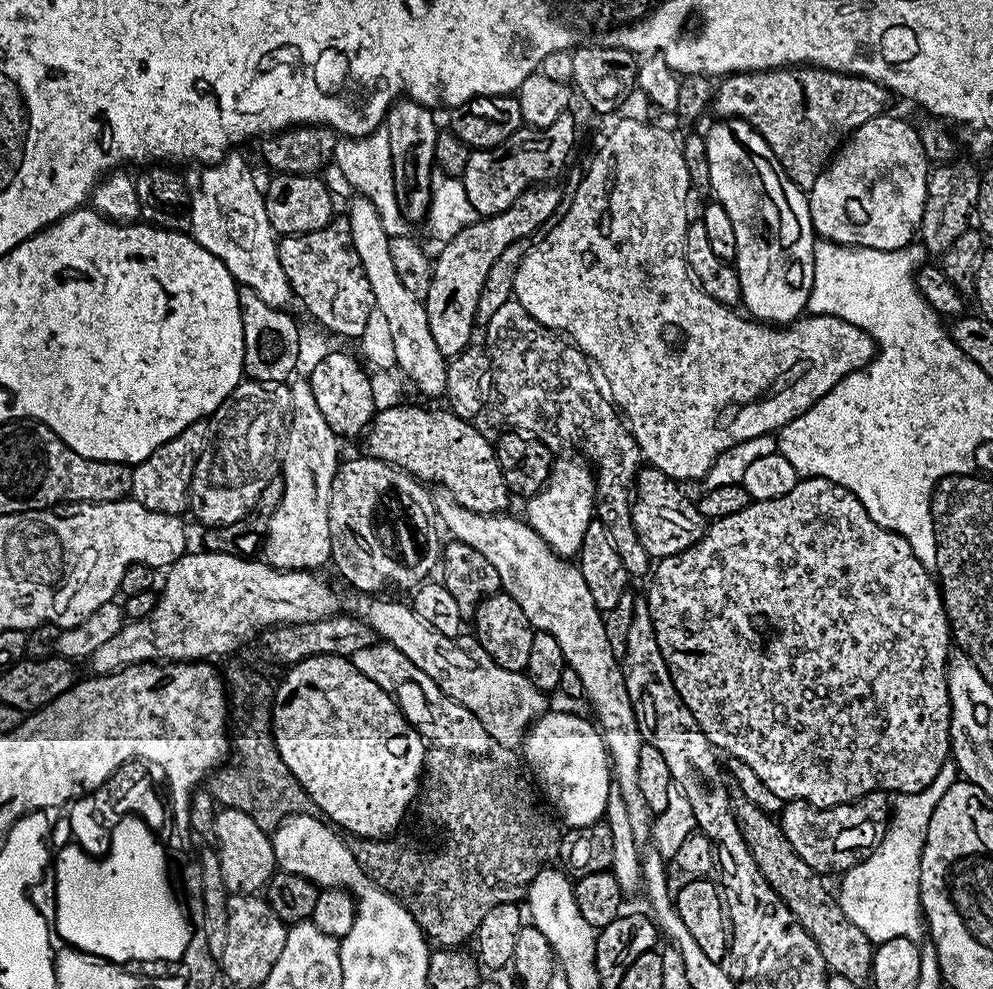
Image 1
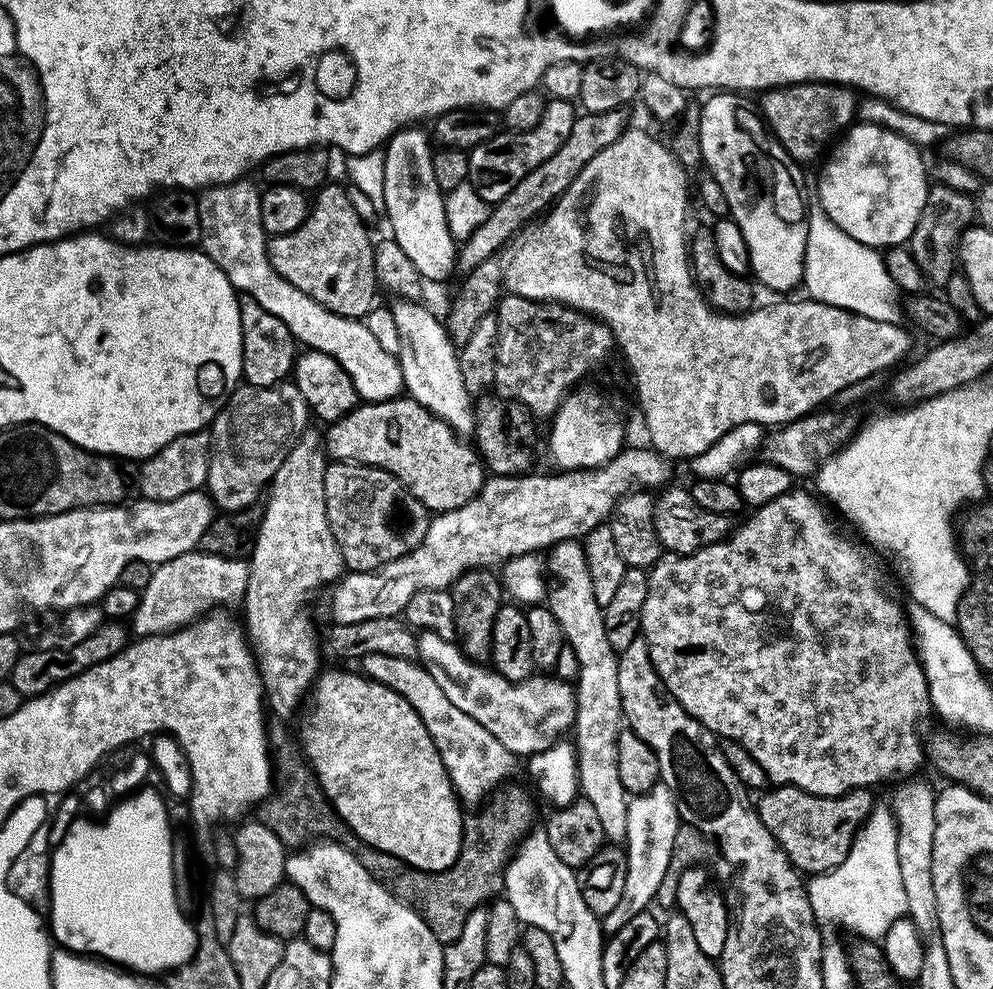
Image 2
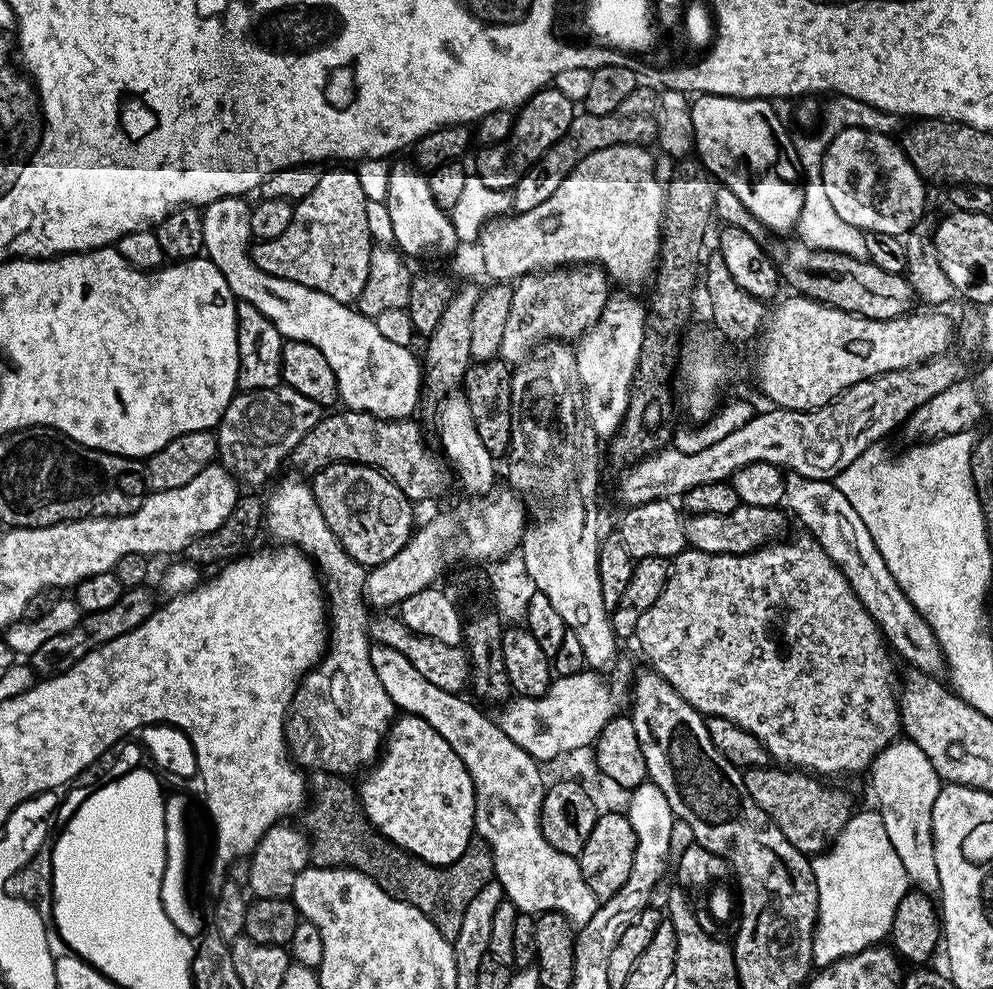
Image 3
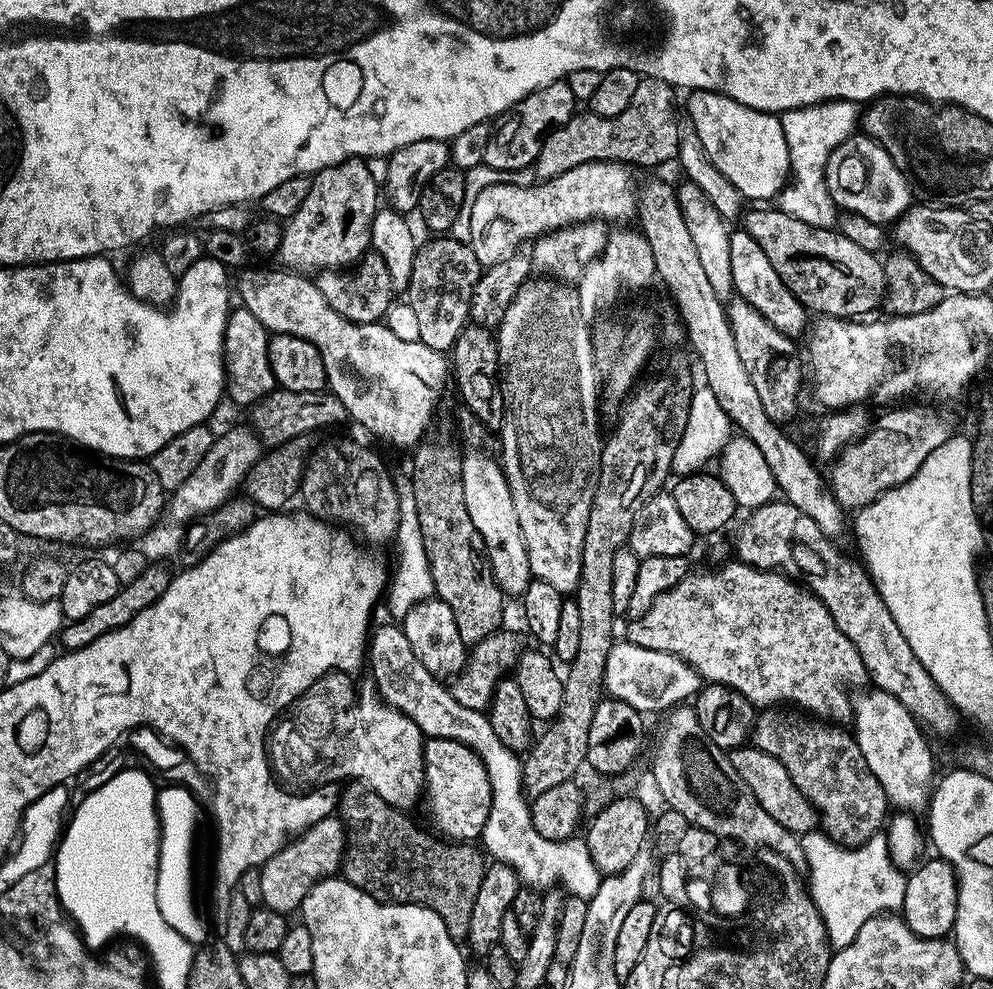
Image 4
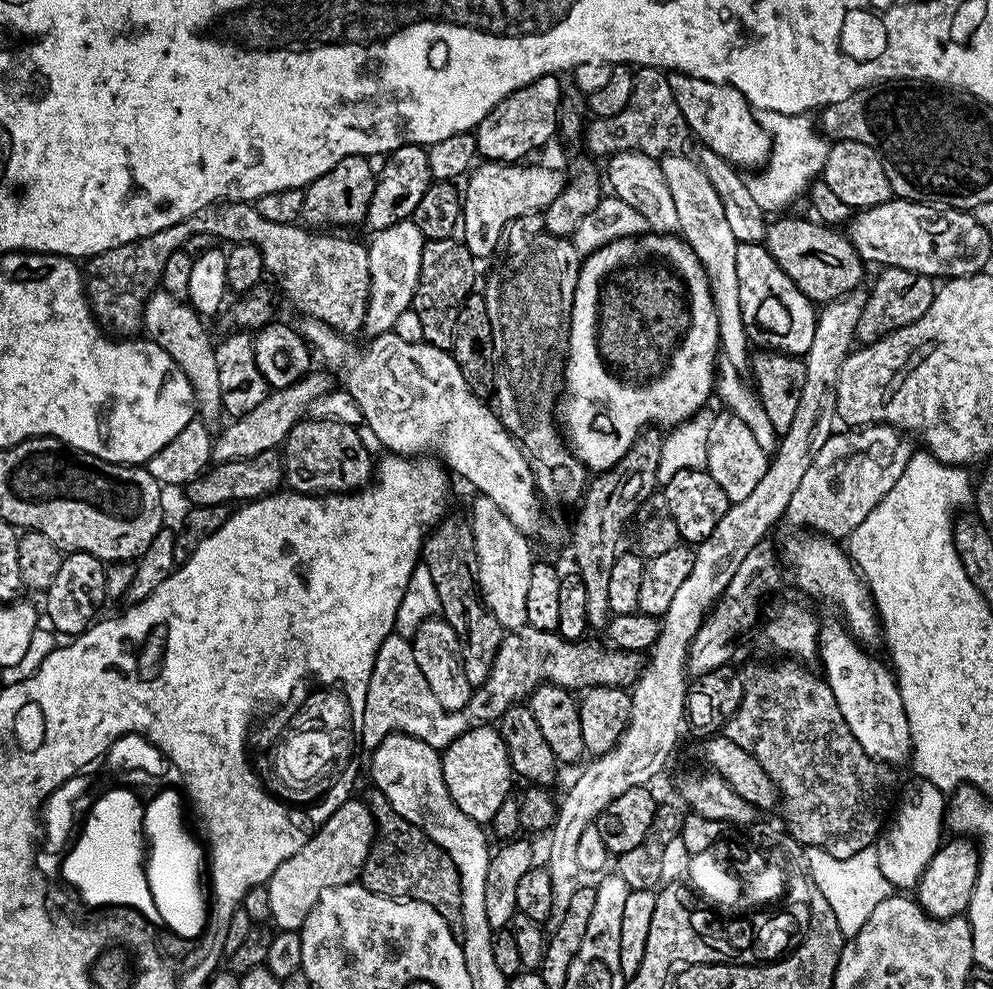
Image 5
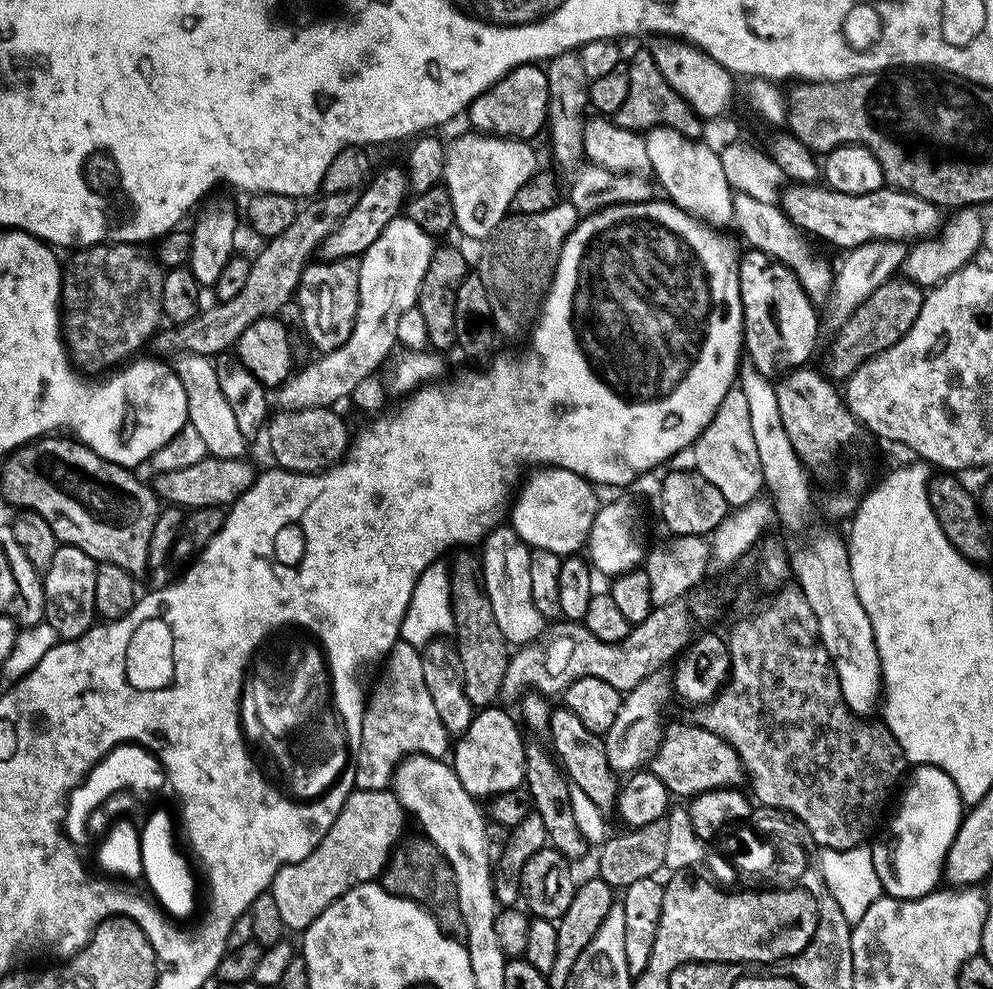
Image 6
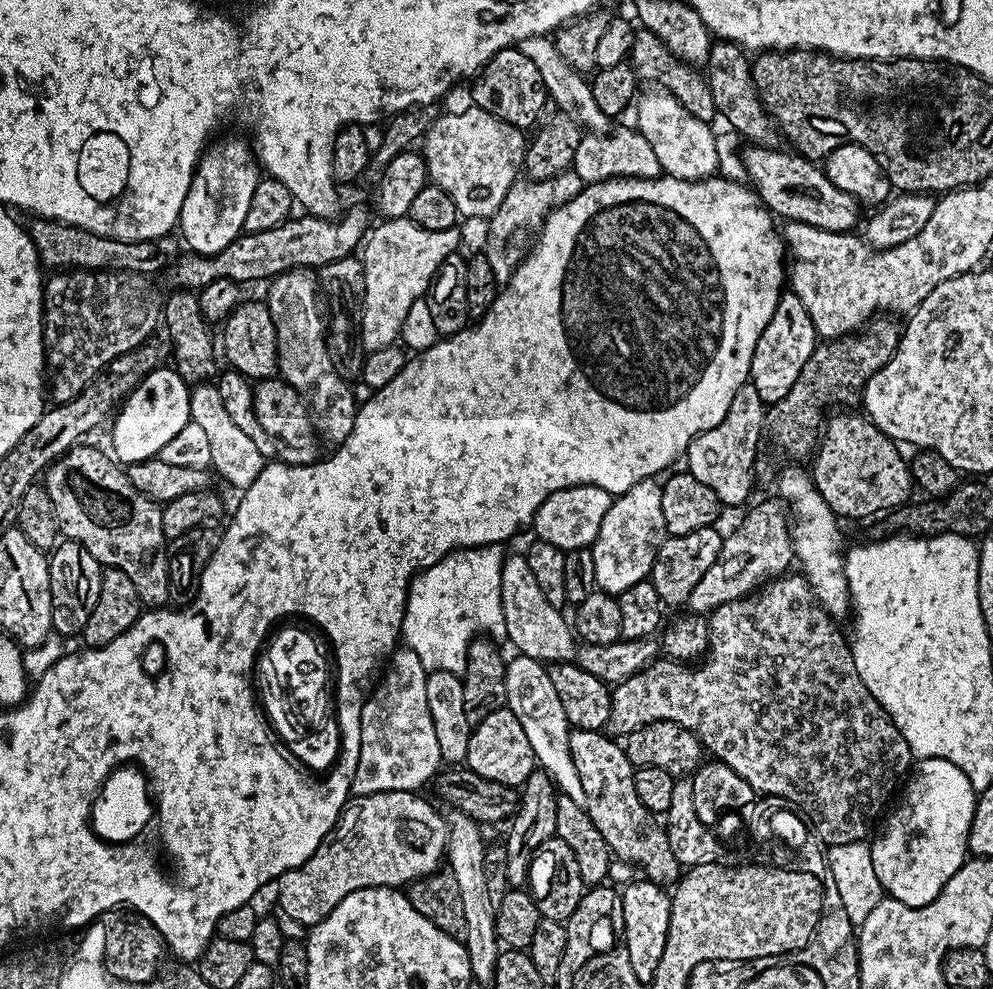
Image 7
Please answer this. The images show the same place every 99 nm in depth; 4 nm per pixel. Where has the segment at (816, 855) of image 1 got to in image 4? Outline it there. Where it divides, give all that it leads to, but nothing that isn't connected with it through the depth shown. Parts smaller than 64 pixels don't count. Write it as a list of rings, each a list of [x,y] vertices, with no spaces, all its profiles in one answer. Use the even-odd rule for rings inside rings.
[[[755,746],[731,749],[728,757],[734,770],[738,770],[738,778],[742,778],[750,794],[758,798],[758,806],[762,806],[762,810],[766,810],[766,814],[770,814],[770,818],[774,818],[778,826],[782,826],[787,832],[793,832],[798,838],[807,832],[817,831],[818,813],[815,806],[806,798],[806,794],[802,794],[802,790],[798,790],[798,786],[794,786],[794,778],[786,774],[786,766],[782,766],[778,758],[770,758],[766,750]]]

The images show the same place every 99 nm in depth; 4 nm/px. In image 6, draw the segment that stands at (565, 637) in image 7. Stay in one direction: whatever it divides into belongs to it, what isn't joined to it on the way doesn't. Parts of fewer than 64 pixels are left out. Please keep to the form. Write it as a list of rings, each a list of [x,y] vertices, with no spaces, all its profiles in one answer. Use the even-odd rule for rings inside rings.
[[[501,526],[482,541],[484,588],[490,598],[490,610],[507,638],[509,645],[523,646],[544,635],[544,615],[534,606],[534,594],[530,592],[530,549],[524,539],[511,526]]]

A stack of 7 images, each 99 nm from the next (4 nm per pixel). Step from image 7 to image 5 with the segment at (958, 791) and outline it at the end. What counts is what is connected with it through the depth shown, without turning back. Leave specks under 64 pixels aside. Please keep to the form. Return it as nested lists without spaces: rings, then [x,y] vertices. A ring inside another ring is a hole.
[[[935,779],[933,780],[912,780],[905,786],[904,793],[901,796],[899,793],[898,803],[874,845],[878,854],[878,866],[882,866],[882,874],[886,874],[893,889],[915,889],[920,883],[926,866],[930,866],[930,858],[934,858],[934,854],[942,847],[940,835],[946,832],[946,796],[940,793],[941,785]]]

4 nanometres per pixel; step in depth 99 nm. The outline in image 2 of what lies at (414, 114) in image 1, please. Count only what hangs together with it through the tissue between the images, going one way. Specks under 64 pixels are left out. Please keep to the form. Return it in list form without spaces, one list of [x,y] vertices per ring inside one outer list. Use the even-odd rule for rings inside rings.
[[[409,126],[401,128],[392,135],[383,149],[384,155],[384,196],[383,213],[390,224],[391,237],[405,251],[414,268],[418,270],[422,280],[431,283],[448,279],[458,266],[458,242],[450,232],[446,218],[444,193],[434,177],[432,153],[434,151],[429,133],[421,127]]]

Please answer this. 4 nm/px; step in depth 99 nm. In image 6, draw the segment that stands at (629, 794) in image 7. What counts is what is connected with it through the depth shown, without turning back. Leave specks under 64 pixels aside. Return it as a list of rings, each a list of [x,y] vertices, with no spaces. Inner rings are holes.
[[[563,706],[553,707],[548,732],[552,736],[551,749],[569,781],[580,788],[591,802],[599,806],[615,805],[618,780],[612,767],[608,765],[608,755],[601,733],[586,730],[586,726],[582,726],[582,718],[578,718],[578,714]]]

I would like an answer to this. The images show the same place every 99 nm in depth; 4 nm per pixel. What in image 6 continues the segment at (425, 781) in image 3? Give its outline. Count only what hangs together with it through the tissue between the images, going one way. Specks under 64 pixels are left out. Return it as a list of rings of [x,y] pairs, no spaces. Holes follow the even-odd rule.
[[[489,706],[479,709],[473,715],[468,729],[455,741],[450,752],[450,763],[462,786],[466,786],[472,796],[491,798],[524,784],[526,737],[520,733],[518,720],[517,724],[515,718],[503,712],[500,706]]]

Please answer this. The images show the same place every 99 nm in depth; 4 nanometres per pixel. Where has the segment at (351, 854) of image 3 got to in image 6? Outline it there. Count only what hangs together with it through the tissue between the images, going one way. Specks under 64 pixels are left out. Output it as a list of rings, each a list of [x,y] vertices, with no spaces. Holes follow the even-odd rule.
[[[427,838],[419,839],[405,839],[397,847],[380,873],[378,883],[390,894],[404,896],[422,905],[439,922],[443,932],[463,942],[466,938],[466,922],[462,922],[462,906],[458,906],[458,882],[454,878],[454,870],[438,846],[434,846]]]

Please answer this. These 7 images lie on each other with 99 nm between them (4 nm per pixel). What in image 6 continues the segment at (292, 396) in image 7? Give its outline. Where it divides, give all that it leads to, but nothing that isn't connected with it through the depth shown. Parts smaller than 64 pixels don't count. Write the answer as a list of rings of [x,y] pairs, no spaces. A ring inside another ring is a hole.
[[[290,408],[280,410],[267,421],[268,448],[277,465],[291,472],[322,472],[344,458],[350,431],[332,408]]]

